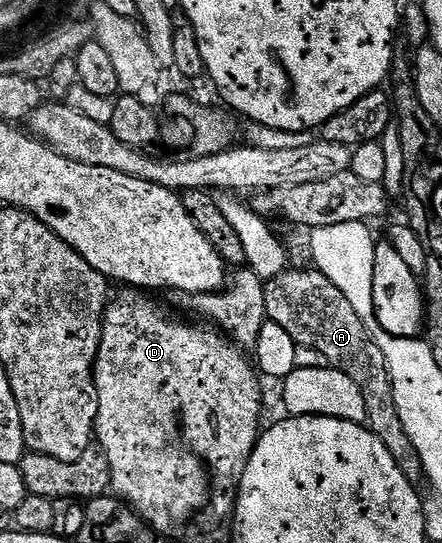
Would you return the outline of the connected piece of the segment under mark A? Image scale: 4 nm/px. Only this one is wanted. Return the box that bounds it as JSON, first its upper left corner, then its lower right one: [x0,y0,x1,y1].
[264,268,424,483]

